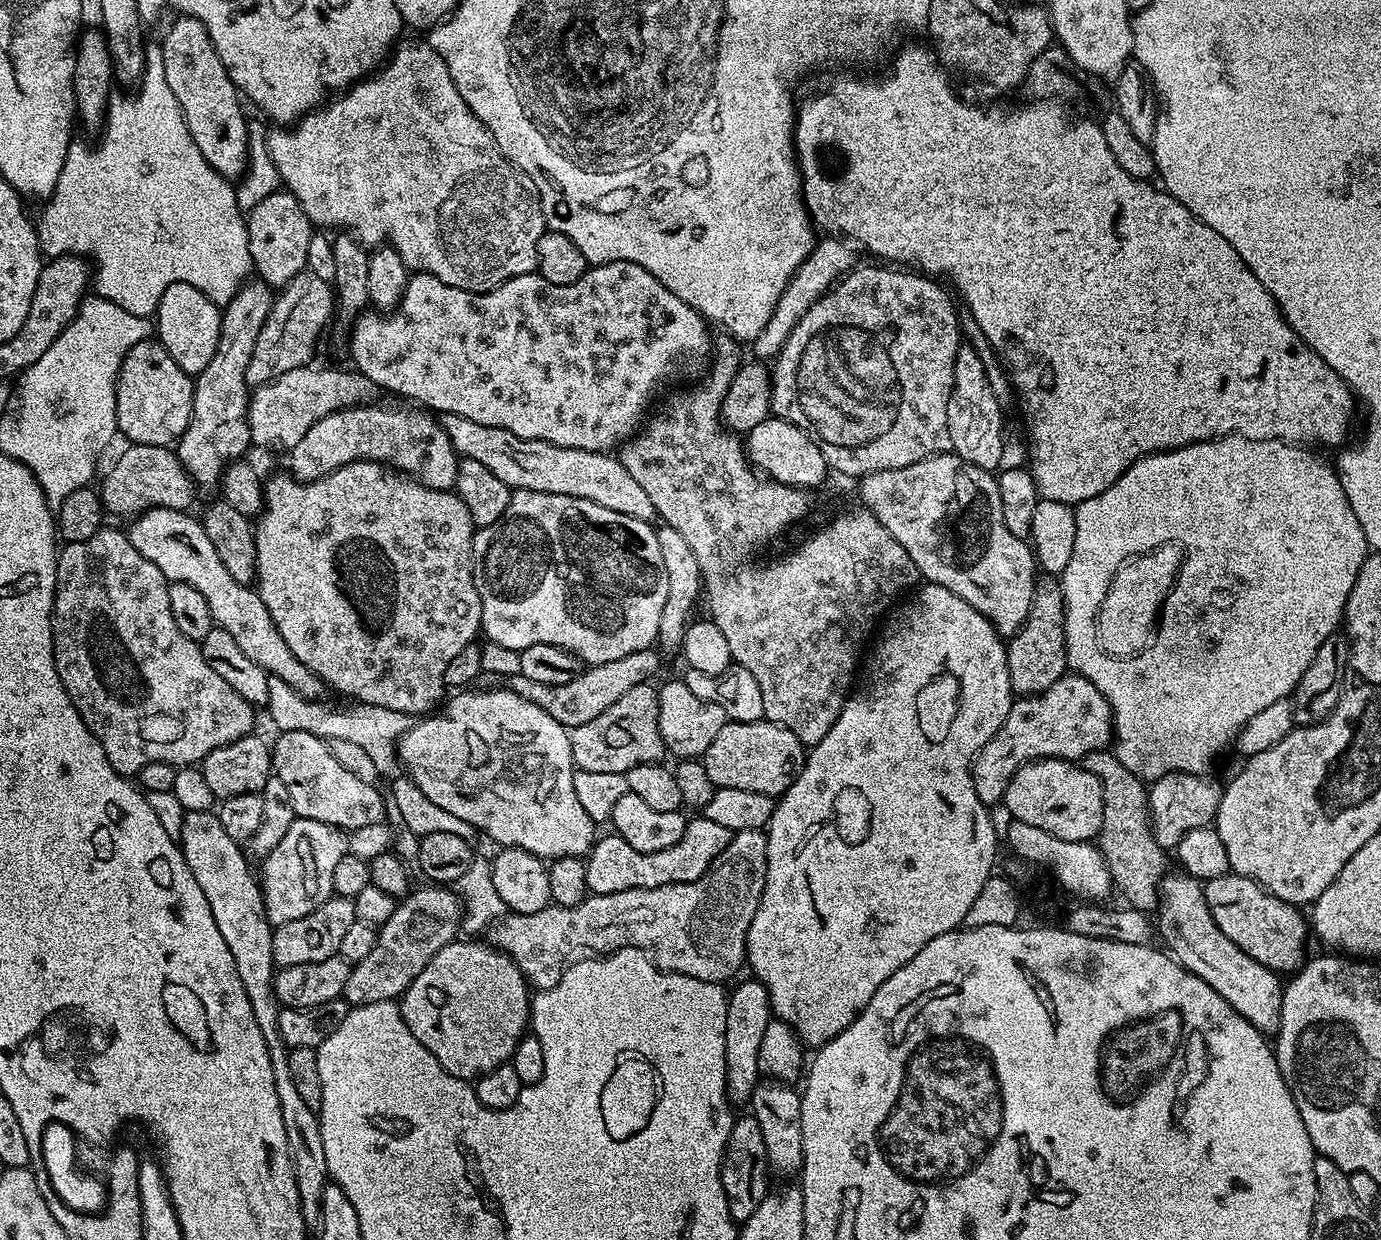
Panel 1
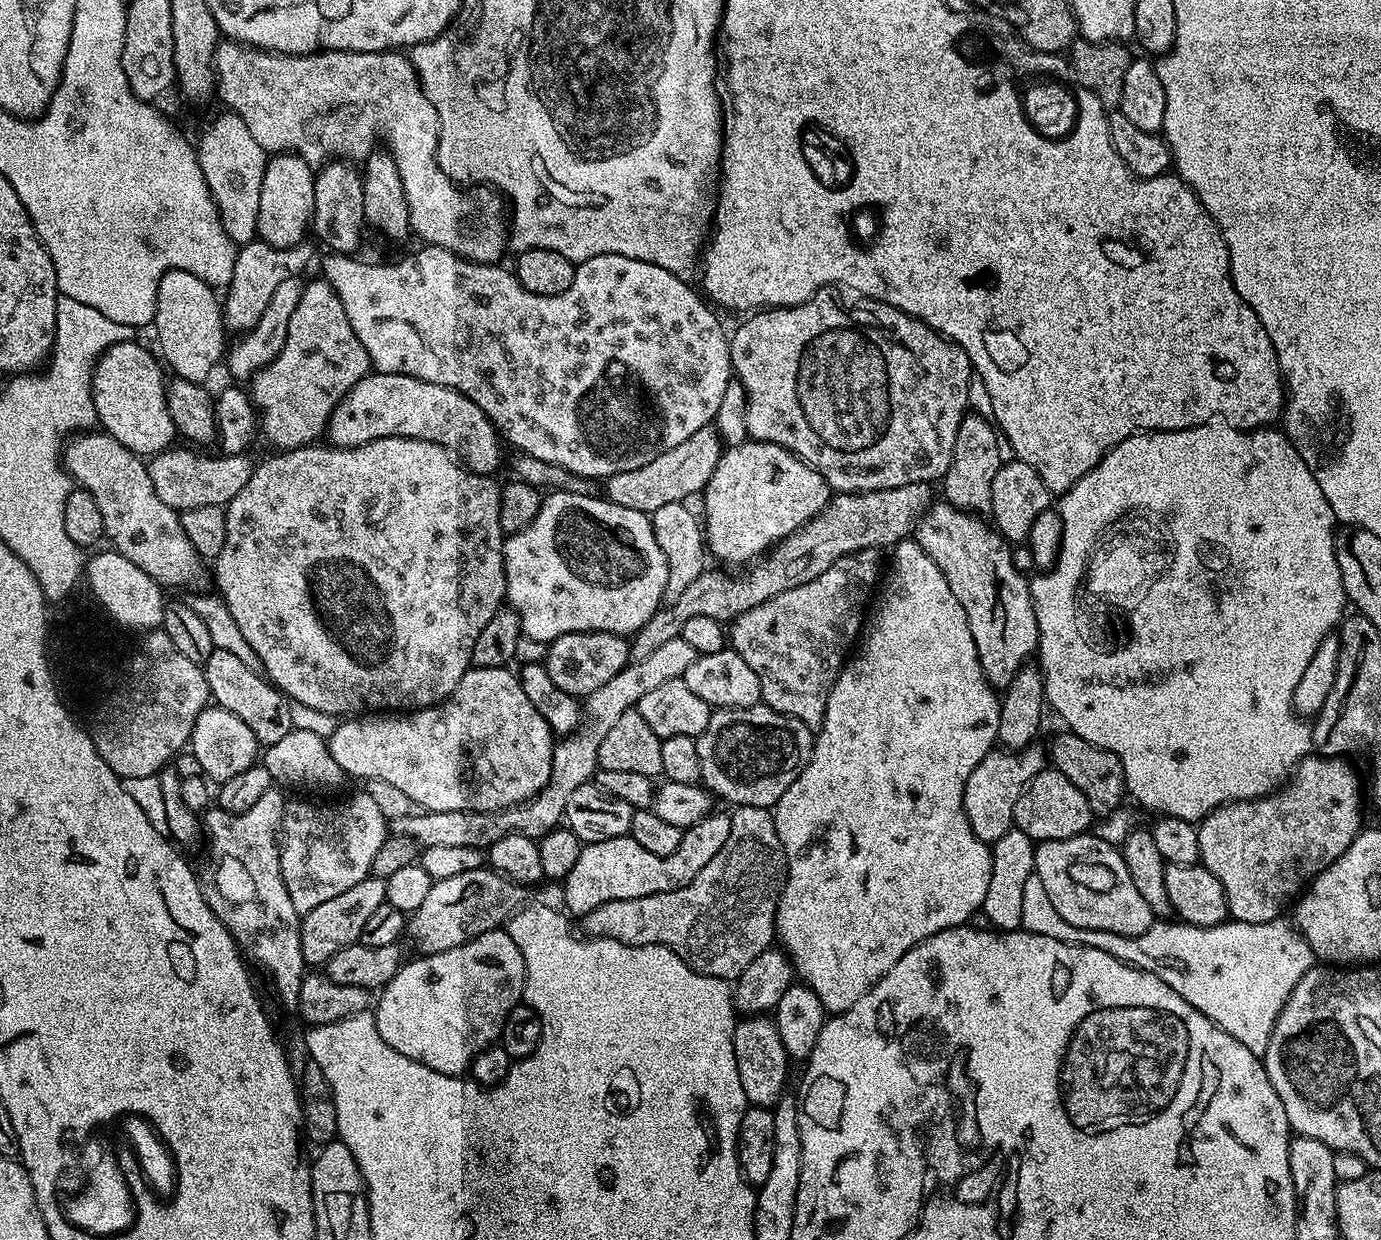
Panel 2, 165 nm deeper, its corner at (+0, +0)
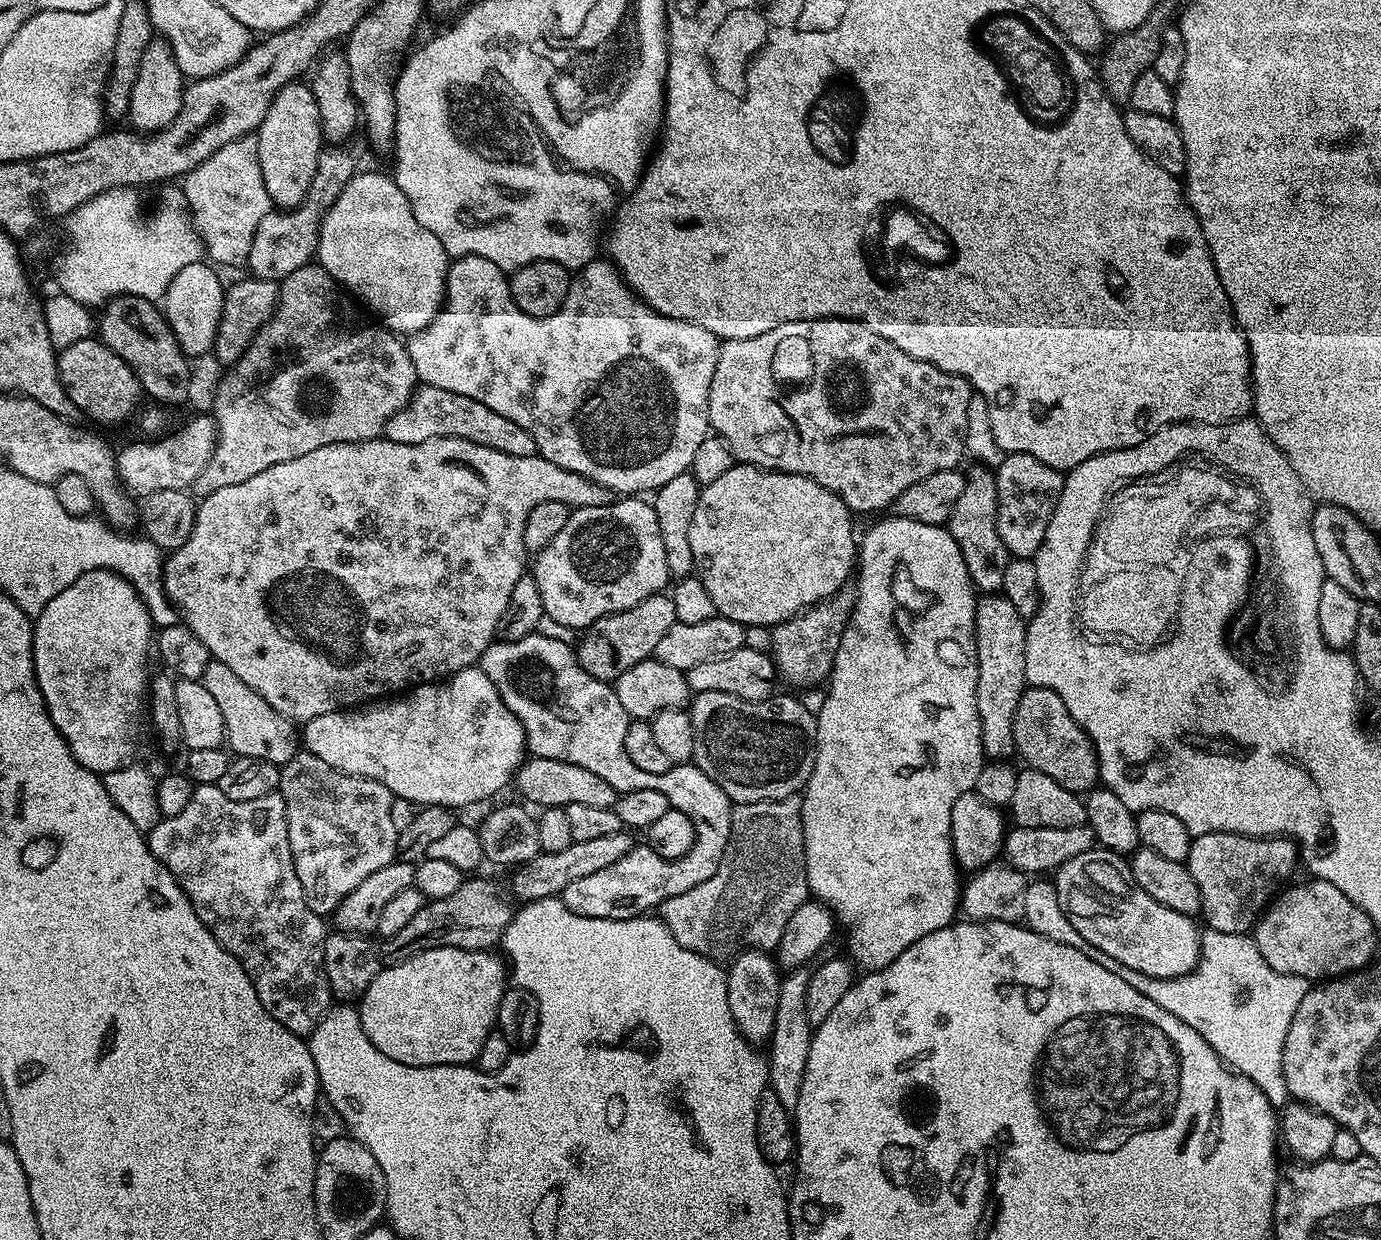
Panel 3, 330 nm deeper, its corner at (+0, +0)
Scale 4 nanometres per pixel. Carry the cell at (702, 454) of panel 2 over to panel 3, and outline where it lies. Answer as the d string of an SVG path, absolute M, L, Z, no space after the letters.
M443 436L442 438L430 438L426 442L418 442L417 444L403 444L402 442L377 438L362 442L342 442L334 446L318 446L318 450L310 450L310 454L302 454L302 458L290 458L290 462L278 462L278 466L270 466L270 470L262 470L262 474L254 474L254 478L246 478L246 482L238 482L238 486L222 486L222 490L214 490L208 496L203 497L196 505L196 517L193 520L192 533L189 534L182 547L165 559L164 593L169 600L174 602L183 623L187 624L191 632L198 634L199 641L204 643L211 659L230 666L230 670L234 670L234 674L238 674L238 678L242 678L242 682L246 682L246 686L253 688L258 694L262 694L262 698L266 698L266 702L270 702L270 706L274 706L274 710L278 710L278 714L282 714L286 719L293 722L307 722L322 714L348 710L353 706L363 705L365 702L376 702L381 698L391 697L393 694L404 694L420 684L439 682L464 668L473 667L479 661L481 654L497 639L496 627L506 610L506 602L510 602L510 594L514 591L518 578L522 578L526 574L526 564L524 568L524 559L526 559L524 531L526 530L528 512L534 510L534 506L542 506L542 502L562 502L571 510L586 506L606 506L613 503L613 500L614 493L606 486L588 480L582 474L574 474L574 470L554 466L554 462L550 462L542 455L502 454L502 450L494 450L490 446L475 444L466 438Z

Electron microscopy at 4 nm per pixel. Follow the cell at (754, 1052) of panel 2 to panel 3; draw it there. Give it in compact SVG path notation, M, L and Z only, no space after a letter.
M758 948L739 952L727 965L726 998L730 1002L730 1014L740 1033L754 1046L763 1045L772 1039L774 1018L778 1014L778 990L781 979L775 959Z

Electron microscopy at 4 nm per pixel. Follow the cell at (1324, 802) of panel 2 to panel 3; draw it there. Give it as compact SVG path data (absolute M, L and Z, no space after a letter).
M1211 832L1210 834L1202 834L1193 839L1190 846L1190 854L1186 861L1190 874L1194 874L1194 882L1198 884L1198 894L1200 895L1199 915L1204 916L1204 920L1216 932L1221 932L1221 937L1227 938L1230 934L1251 933L1257 920L1260 919L1265 908L1268 907L1270 901L1293 879L1292 871L1295 870L1296 864L1298 868L1298 848L1293 841L1287 838L1265 838L1263 836L1243 836L1242 834L1234 834L1233 832Z

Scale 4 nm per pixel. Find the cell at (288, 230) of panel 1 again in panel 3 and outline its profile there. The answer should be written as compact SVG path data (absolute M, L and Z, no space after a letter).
M304 82L287 84L281 92L277 92L270 102L270 110L266 110L266 118L262 118L260 127L255 133L258 146L258 163L262 170L266 193L271 203L277 209L296 208L308 197L310 182L314 182L314 170L318 170L320 153L322 151L322 133L320 130L320 115L316 99L311 87Z

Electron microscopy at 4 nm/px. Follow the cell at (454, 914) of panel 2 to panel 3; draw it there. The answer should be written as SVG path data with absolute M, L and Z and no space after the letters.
M621 830L599 838L573 840L570 846L566 846L566 850L541 852L529 864L519 865L513 871L516 873L512 876L511 895L520 902L541 900L547 896L559 897L566 890L566 886L570 886L570 882L575 882L578 878L586 878L598 870L606 870L606 866L614 866L618 858L629 855L633 851L632 836L631 831Z

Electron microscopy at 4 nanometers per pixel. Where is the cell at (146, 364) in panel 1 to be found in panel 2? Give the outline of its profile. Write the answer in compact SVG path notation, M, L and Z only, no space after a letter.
M135 339L118 342L102 353L92 375L92 397L99 427L134 455L151 458L173 447L178 433L166 402L165 369L136 343Z

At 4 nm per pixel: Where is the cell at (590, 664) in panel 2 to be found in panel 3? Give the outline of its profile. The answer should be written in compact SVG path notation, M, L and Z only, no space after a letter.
M671 595L651 596L638 602L638 606L630 610L598 618L591 626L583 629L575 645L576 657L586 674L599 680L614 682L622 674L626 674L630 666L638 666L638 662L649 659L655 653L660 639L666 635L666 630L670 630L670 626L676 623L678 621Z

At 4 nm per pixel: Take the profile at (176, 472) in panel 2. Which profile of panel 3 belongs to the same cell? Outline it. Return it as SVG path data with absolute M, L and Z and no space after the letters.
M309 262L294 270L294 274L279 281L279 286L280 297L272 316L256 331L242 358L225 371L228 373L216 388L220 405L215 415L224 416L224 424L222 420L210 462L196 479L197 497L222 490L222 486L238 486L238 482L246 482L246 478L254 478L254 474L262 474L262 470L270 470L278 462L302 458L302 454L310 454L318 446L375 440L383 433L388 419L408 405L418 387L407 343L379 323L371 324L319 263Z

